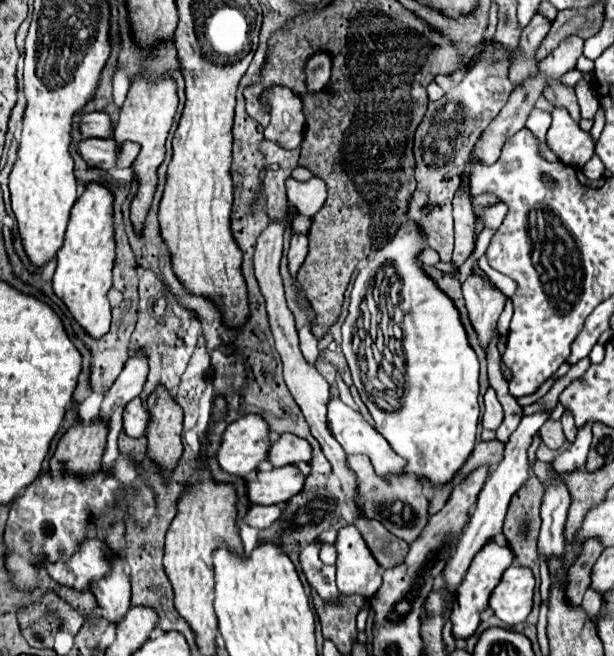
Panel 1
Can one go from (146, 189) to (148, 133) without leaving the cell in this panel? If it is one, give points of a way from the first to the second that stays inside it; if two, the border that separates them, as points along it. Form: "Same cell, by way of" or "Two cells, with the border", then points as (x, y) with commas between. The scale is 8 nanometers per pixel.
Same cell, by way of (144, 161)

